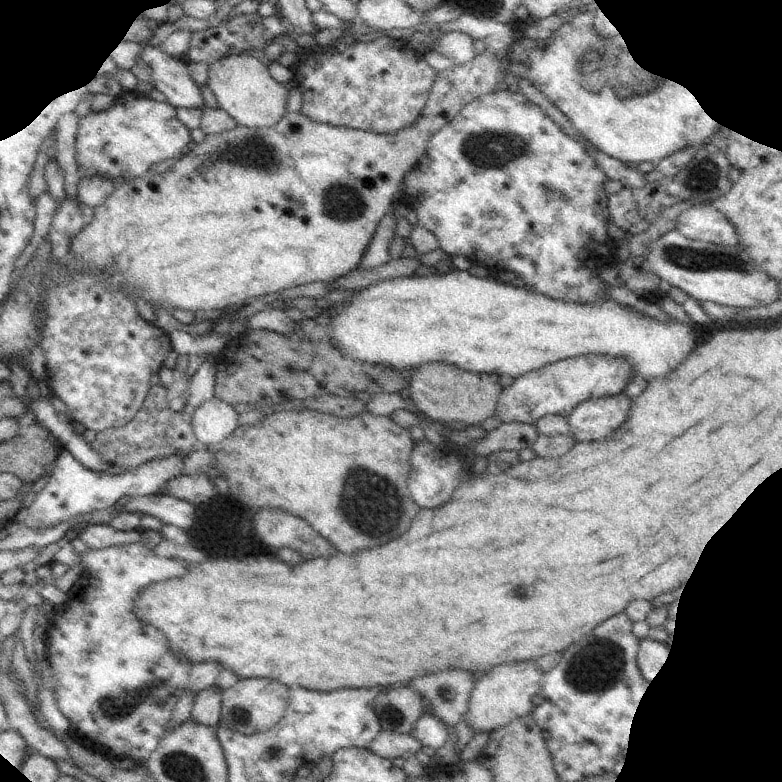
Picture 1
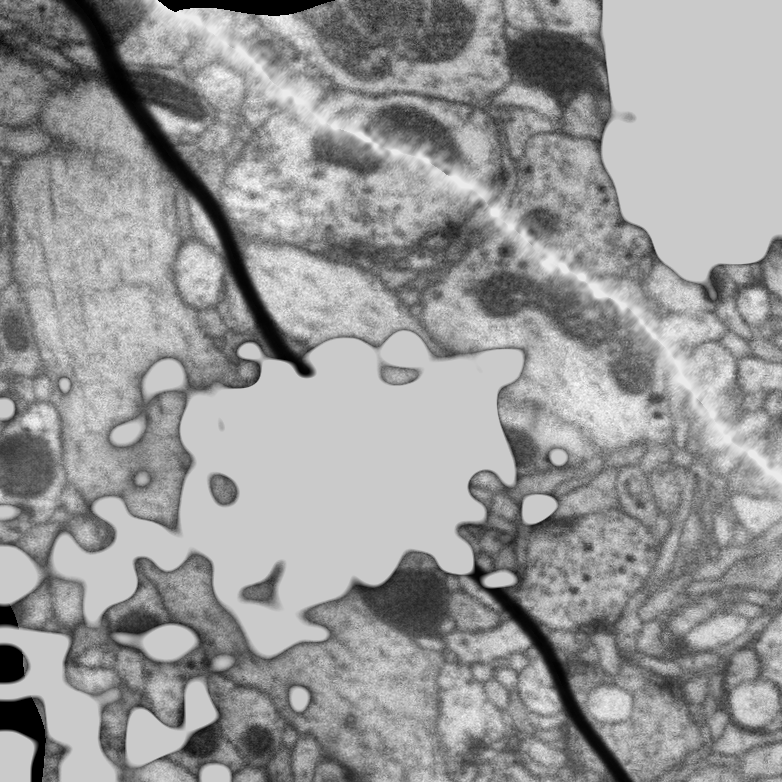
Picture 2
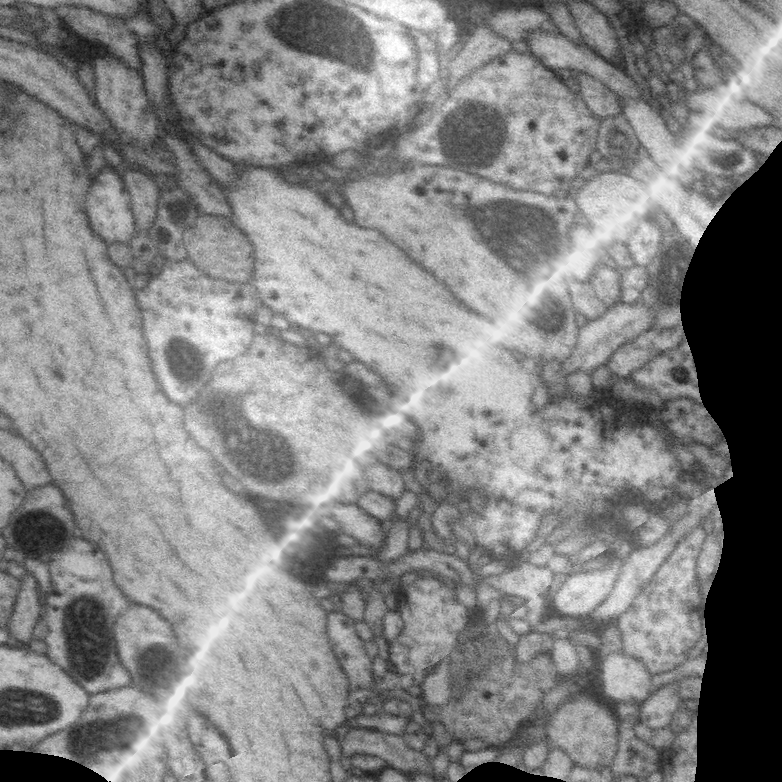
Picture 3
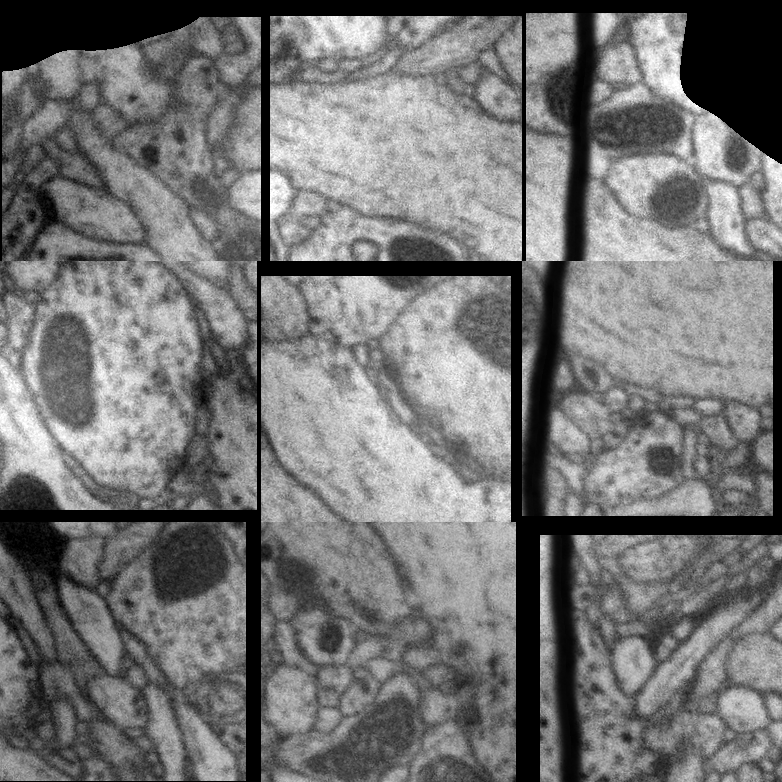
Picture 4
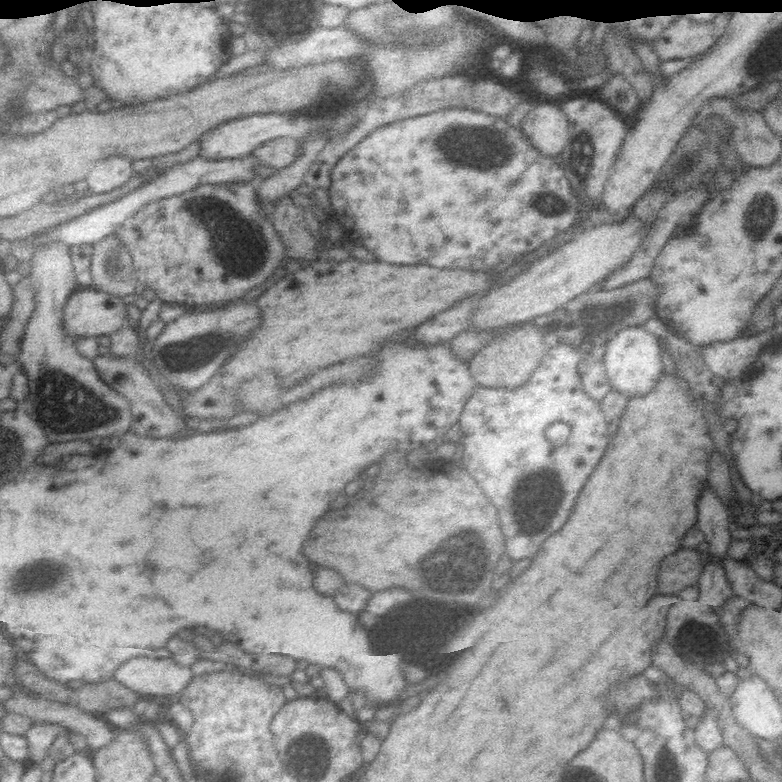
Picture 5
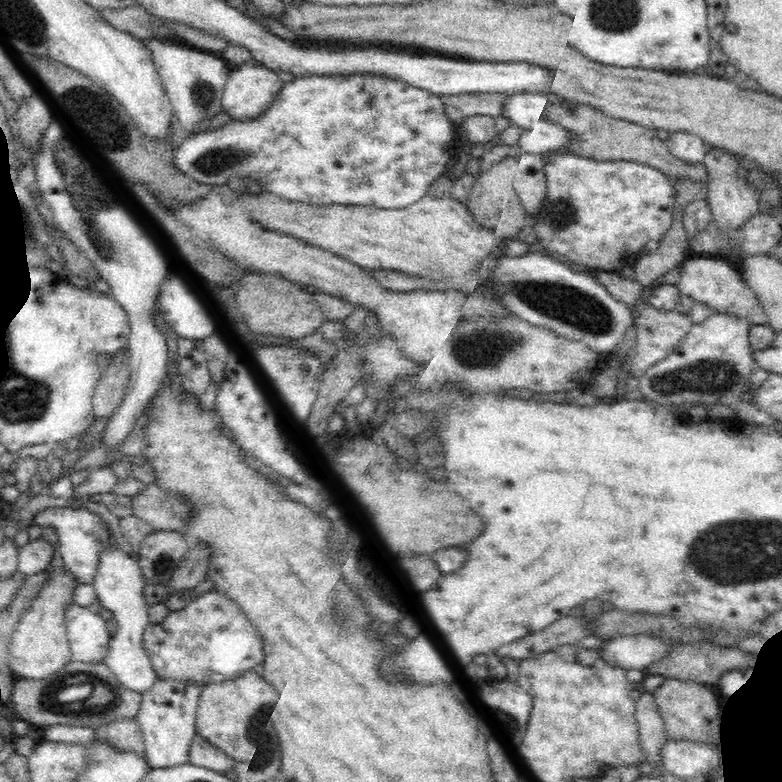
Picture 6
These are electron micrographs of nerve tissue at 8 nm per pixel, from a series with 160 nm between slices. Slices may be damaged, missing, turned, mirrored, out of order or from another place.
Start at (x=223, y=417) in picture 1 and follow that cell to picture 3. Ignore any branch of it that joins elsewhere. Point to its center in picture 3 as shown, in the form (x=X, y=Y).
(x=381, y=479)

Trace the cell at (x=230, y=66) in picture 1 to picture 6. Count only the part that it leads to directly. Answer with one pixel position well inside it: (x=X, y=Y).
(x=711, y=281)

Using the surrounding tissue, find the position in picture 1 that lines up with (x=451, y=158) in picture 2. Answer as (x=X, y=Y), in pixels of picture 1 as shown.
(x=494, y=136)

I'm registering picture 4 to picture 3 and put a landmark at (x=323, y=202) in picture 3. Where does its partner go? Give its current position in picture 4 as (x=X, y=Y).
(x=251, y=387)

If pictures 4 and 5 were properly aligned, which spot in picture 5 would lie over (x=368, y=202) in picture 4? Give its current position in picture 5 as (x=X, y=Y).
(x=604, y=447)

